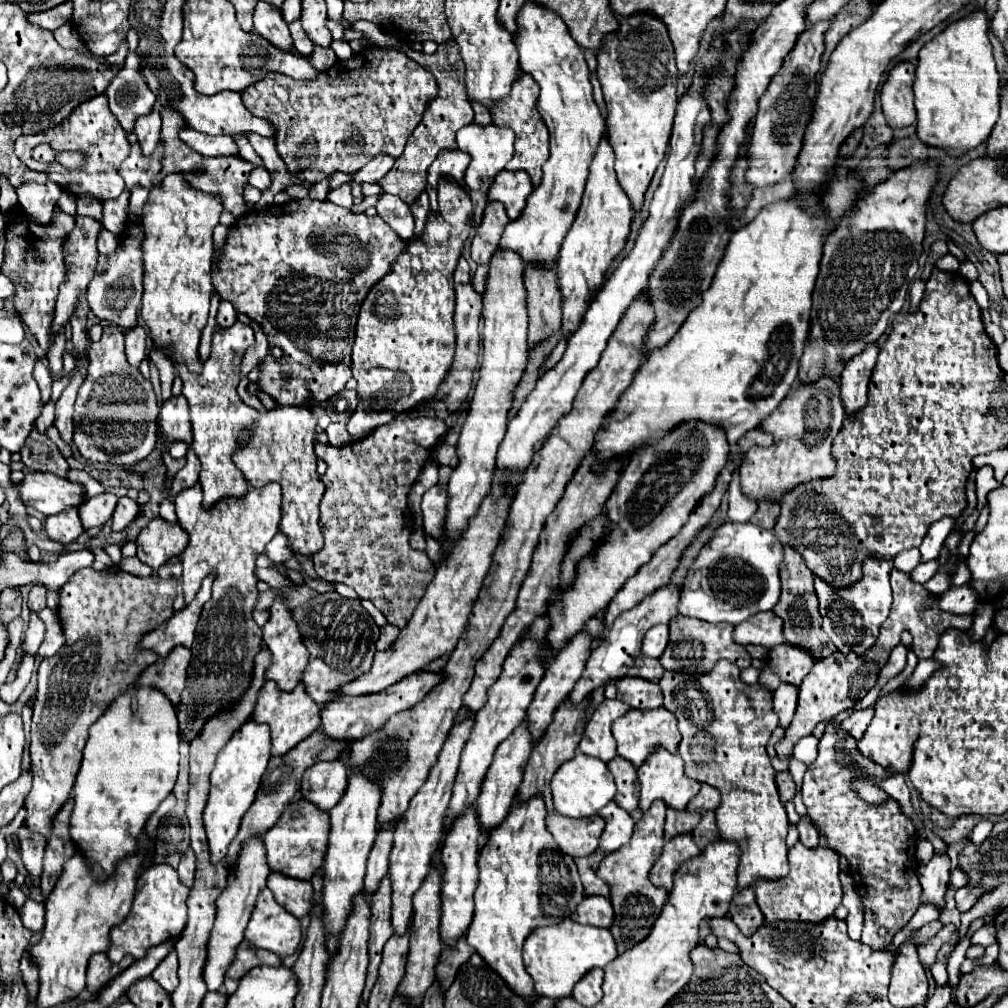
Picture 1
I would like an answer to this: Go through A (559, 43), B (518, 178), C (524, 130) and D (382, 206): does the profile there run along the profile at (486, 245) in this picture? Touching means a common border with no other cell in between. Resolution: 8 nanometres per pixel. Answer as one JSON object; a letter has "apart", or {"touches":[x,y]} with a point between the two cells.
{"A":{"touches":[502,233]},"B":{"touches":[504,207]},"C":"apart","D":"apart"}

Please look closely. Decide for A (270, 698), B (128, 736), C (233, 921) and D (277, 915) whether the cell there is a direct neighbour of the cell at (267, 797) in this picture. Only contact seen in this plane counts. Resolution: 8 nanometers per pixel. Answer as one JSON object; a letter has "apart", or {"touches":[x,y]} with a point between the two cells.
{"A":{"touches":[296,744]},"B":"apart","C":{"touches":[242,850]},"D":"apart"}

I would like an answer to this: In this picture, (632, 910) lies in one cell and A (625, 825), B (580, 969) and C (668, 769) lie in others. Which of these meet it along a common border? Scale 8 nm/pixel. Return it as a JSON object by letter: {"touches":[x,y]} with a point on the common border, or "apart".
{"A":{"touches":[625,843]},"B":{"touches":[615,941]},"C":{"touches":[656,800]}}

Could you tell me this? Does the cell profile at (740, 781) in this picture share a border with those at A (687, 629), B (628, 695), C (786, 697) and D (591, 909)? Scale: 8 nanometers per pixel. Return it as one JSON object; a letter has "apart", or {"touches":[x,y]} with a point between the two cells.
{"A":{"touches":[709,669]},"B":{"touches":[661,692]},"C":{"touches":[773,709]},"D":"apart"}

